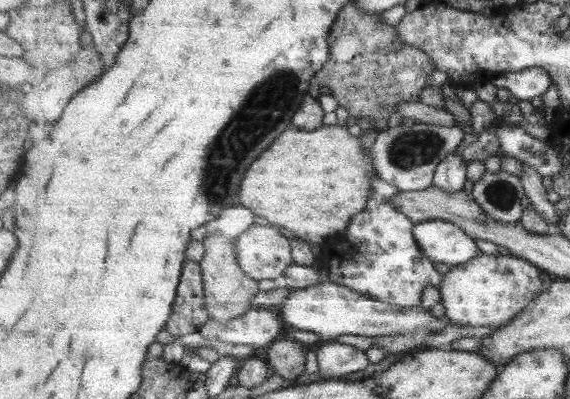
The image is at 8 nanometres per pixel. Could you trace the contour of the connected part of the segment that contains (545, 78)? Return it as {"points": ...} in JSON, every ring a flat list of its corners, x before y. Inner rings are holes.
{"points":[[528,68,514,73,500,74,492,83,510,91,512,98,532,102,542,97,552,86,553,79,544,68]]}

